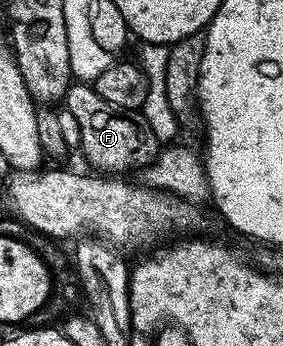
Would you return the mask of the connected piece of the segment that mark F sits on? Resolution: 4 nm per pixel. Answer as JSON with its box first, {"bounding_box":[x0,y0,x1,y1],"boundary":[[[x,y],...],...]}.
{"bounding_box":[62,83,162,175],"boundary":[[[73,83],[62,102],[63,108],[74,115],[80,132],[79,152],[93,165],[93,170],[104,175],[124,175],[127,169],[143,170],[156,158],[162,148],[161,138],[148,126],[143,112],[119,109],[102,99],[88,83]]]}

